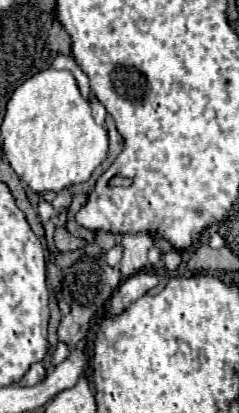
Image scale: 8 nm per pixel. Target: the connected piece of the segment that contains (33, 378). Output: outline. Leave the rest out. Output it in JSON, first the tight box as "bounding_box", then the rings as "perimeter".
{"bounding_box":[18,362,46,386],"perimeter":[[[38,362],[38,364],[30,366],[30,370],[24,374],[24,378],[22,378],[18,384],[20,384],[20,386],[36,386],[36,384],[40,384],[40,382],[44,380],[44,376],[46,376],[46,370],[44,370],[44,366]]]}

